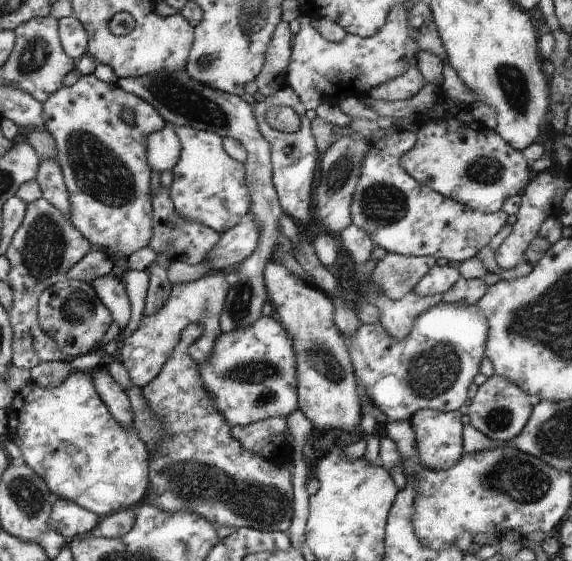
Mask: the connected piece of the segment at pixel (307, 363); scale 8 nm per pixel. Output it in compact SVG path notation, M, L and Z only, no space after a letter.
M269 261L264 268L264 283L268 294L268 300L274 307L274 315L279 323L285 327L287 335L293 341L293 351L297 359L297 396L299 410L311 421L313 427L321 433L329 433L334 429L346 432L356 432L365 437L368 430L361 426L361 415L363 405L361 405L361 393L359 393L359 383L349 361L349 351L339 335L339 331L333 323L333 305L318 288L303 283L301 279L293 277L289 269Z

